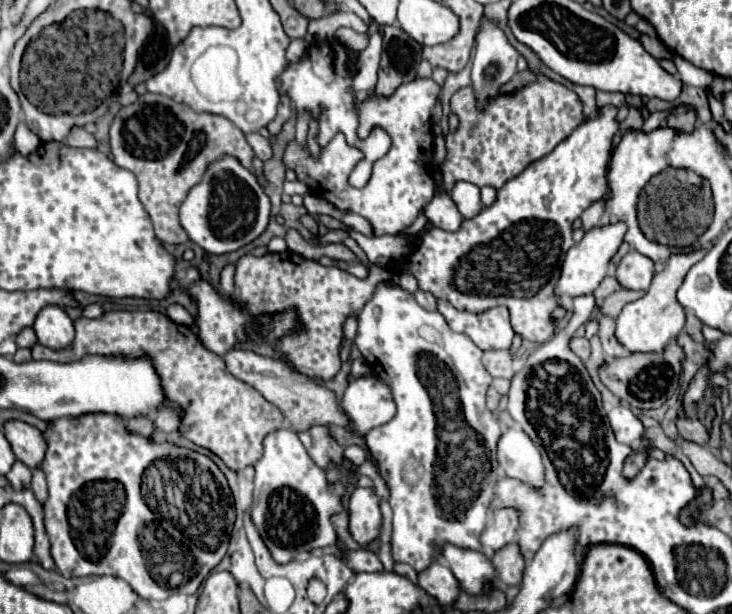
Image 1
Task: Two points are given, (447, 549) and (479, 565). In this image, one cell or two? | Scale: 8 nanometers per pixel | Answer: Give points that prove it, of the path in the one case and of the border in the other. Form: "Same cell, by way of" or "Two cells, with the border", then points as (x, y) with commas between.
Same cell, by way of (463, 562)

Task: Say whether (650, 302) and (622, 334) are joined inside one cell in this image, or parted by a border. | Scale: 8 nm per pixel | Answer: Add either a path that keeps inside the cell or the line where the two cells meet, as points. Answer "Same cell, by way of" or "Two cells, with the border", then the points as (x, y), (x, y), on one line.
Same cell, by way of (632, 308)

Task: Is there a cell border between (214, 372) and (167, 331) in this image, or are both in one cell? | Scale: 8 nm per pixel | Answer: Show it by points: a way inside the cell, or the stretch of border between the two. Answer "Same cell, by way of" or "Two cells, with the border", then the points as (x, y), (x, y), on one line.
Same cell, by way of (208, 372)

